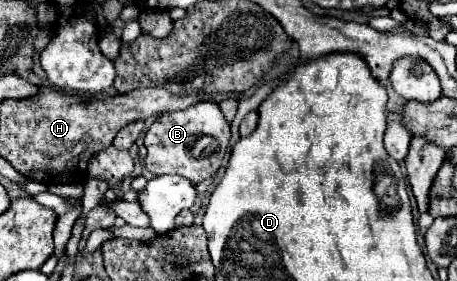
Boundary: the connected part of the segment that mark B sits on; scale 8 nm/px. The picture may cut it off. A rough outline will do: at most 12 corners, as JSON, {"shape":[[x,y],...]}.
{"shape":[[215,101],[163,113],[145,133],[155,177],[201,183],[221,167],[229,121]]}

